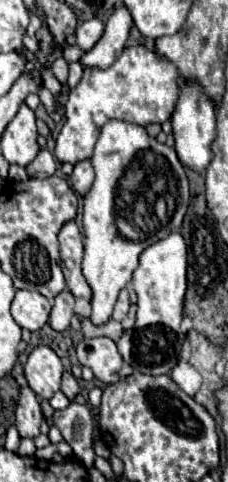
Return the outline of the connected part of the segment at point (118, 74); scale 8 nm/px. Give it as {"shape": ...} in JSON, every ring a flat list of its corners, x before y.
{"shape":[[135,44,129,46,121,52,121,56,105,70,99,68,85,68,83,70,83,78,77,84,75,90,69,92,69,100,65,104,65,124,57,136,57,144,55,144,55,158,65,164,77,164,81,160,89,160,93,156,93,146,99,138,99,132,103,128,103,124,107,124,109,120,123,120,129,124,137,124,137,126,147,126,147,124,161,124,165,120,171,118,171,112,175,108,177,102,177,94,179,94,179,86,177,86,177,66,171,60,165,60,163,56,157,56,155,50,149,50,145,44]]}

